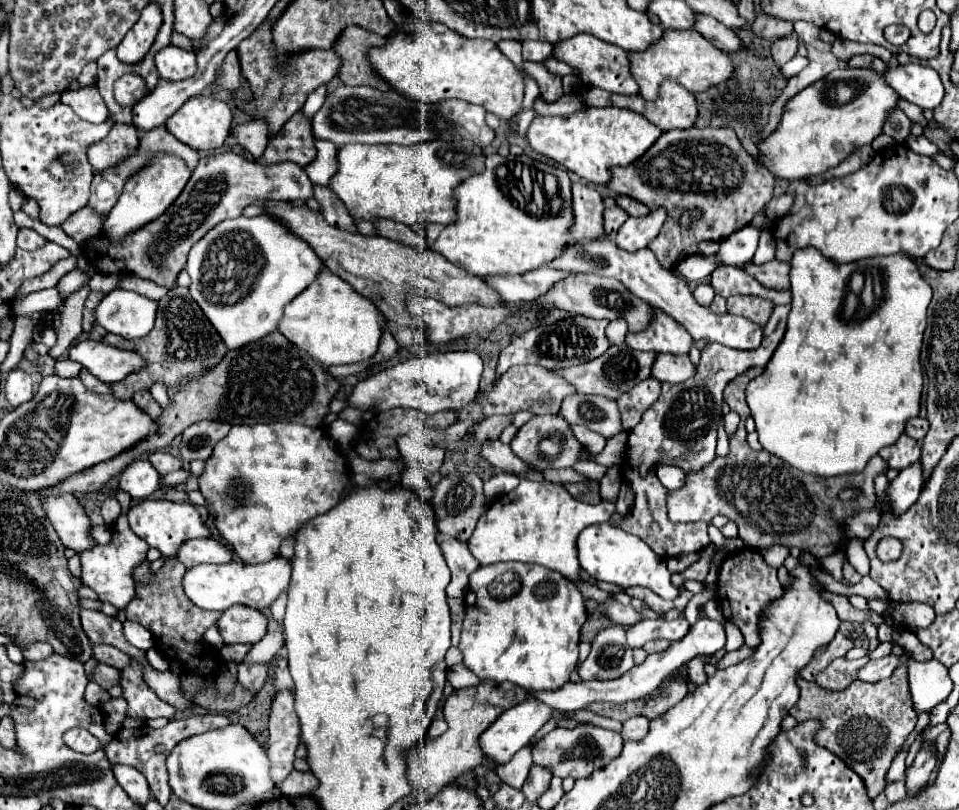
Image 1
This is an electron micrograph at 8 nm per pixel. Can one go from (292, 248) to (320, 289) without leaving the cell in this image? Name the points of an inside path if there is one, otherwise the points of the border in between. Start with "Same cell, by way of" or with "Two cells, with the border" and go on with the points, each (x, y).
Two cells, with the border (278, 330), (278, 325), (285, 315), (285, 308), (298, 295), (301, 295), (302, 291), (305, 291), (316, 281), (318, 275), (321, 275), (325, 267)

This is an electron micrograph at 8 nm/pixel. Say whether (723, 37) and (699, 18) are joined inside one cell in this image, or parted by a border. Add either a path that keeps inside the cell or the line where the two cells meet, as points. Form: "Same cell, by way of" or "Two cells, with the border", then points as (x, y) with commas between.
Same cell, by way of (712, 30)

